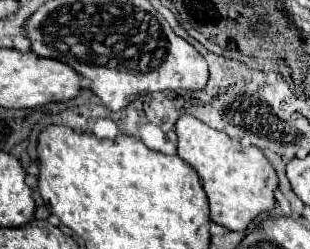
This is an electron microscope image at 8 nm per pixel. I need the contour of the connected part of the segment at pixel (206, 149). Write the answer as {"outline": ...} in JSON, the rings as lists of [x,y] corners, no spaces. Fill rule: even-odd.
{"outline":[[[190,114],[178,118],[176,134],[178,156],[186,160],[202,178],[206,196],[210,200],[212,222],[228,230],[244,232],[252,220],[276,208],[274,192],[278,188],[278,176],[264,152],[260,152],[260,148],[242,146],[226,132],[214,130]]]}

